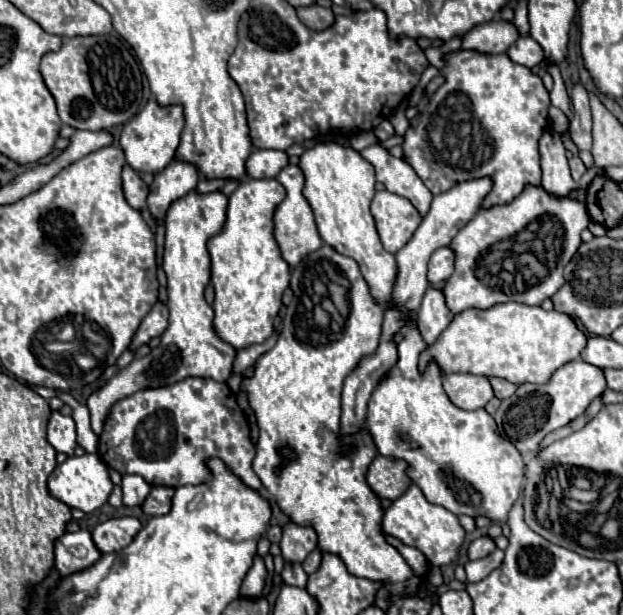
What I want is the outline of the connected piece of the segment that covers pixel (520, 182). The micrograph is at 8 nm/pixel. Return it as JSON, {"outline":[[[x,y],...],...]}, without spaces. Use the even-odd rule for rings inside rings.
{"outline":[[[456,50],[456,52],[446,54],[444,56],[444,68],[440,70],[440,74],[444,76],[444,84],[432,96],[420,100],[420,104],[418,104],[418,108],[420,108],[418,122],[404,134],[404,144],[402,144],[404,160],[416,170],[420,180],[426,184],[426,188],[432,194],[442,194],[442,192],[450,190],[456,182],[470,180],[470,178],[480,178],[480,176],[490,176],[494,180],[494,188],[484,198],[482,206],[494,206],[494,204],[506,204],[512,198],[516,198],[526,184],[540,184],[542,172],[540,172],[540,156],[538,156],[538,138],[540,138],[542,130],[548,124],[548,106],[550,106],[550,94],[546,92],[542,80],[536,74],[532,74],[528,68],[524,68],[520,64],[514,64],[506,54],[480,54],[476,50]]]}

